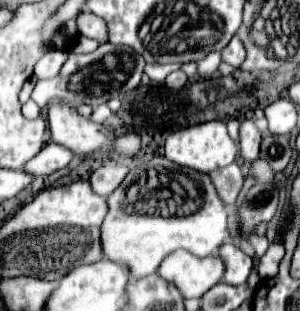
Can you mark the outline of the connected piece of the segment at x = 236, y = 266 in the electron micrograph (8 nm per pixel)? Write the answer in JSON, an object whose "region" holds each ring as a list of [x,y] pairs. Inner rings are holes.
{"region":[[[226,240],[220,246],[220,256],[226,262],[226,272],[224,272],[224,282],[232,286],[240,286],[246,282],[250,270],[252,270],[252,258],[244,254],[234,240]]]}

